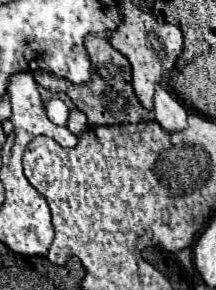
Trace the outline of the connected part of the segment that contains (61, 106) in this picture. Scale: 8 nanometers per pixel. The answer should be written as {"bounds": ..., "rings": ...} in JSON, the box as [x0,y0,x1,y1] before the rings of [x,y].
{"bounds":[47,97,69,127],"rings":[[[53,97],[53,99],[47,103],[47,117],[49,117],[53,123],[57,123],[59,127],[65,127],[65,125],[67,125],[67,119],[69,119],[69,107],[67,107],[61,99]]]}

